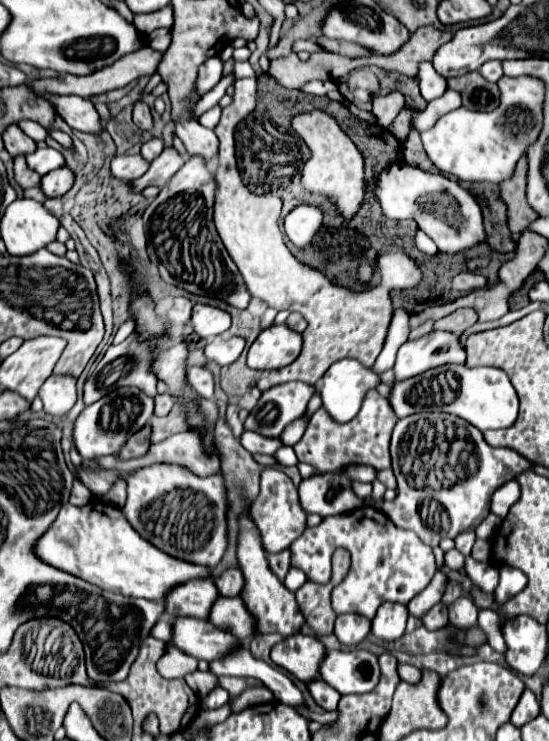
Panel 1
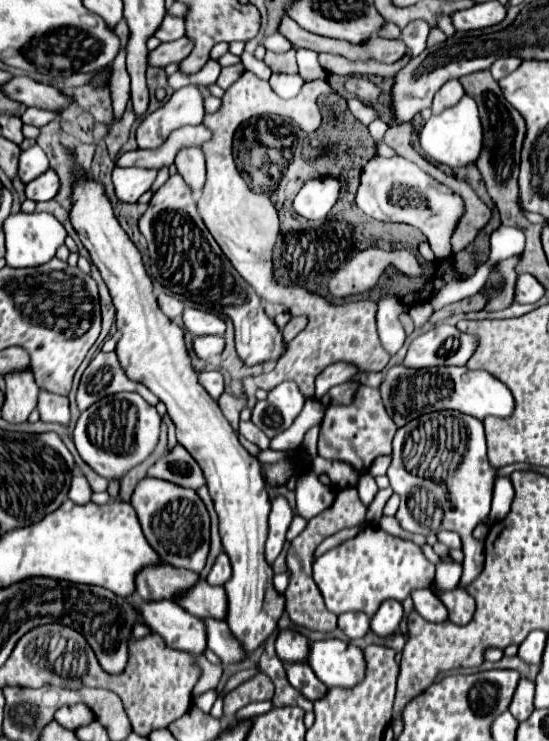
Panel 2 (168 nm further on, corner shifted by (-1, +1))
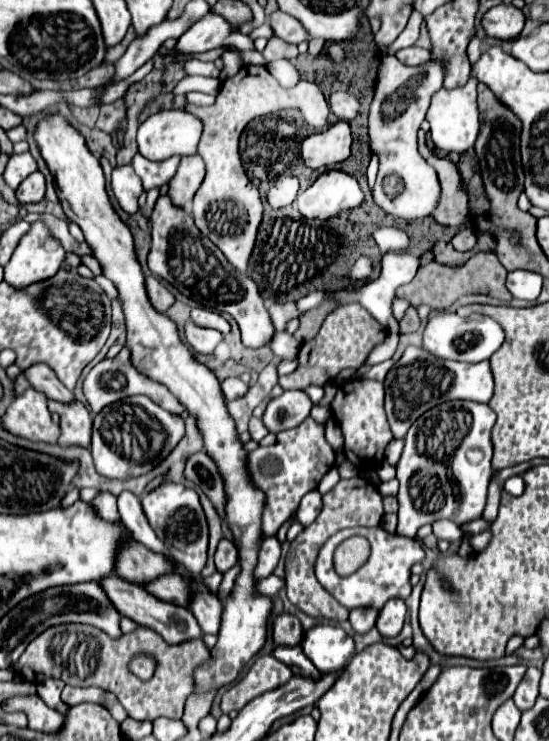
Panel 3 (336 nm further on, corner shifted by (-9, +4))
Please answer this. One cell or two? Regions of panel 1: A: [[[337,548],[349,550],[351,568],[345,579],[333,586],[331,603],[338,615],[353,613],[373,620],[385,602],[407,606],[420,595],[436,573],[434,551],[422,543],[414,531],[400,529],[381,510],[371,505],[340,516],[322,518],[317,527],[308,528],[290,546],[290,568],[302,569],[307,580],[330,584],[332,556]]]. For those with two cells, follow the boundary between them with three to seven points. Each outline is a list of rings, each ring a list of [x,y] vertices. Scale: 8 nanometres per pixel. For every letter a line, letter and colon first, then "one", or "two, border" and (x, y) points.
A: one

